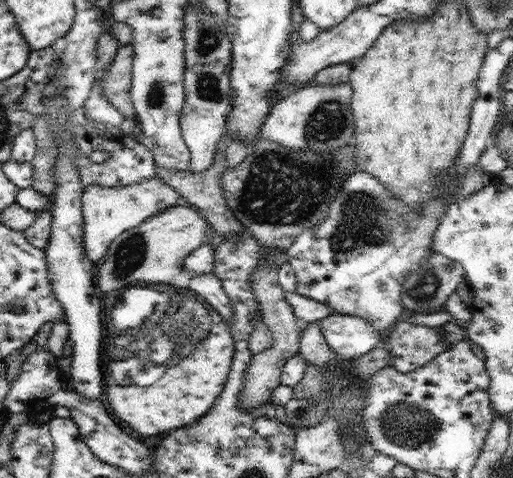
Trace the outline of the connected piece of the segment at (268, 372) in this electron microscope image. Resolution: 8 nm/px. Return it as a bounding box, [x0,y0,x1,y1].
[241,263,304,408]

